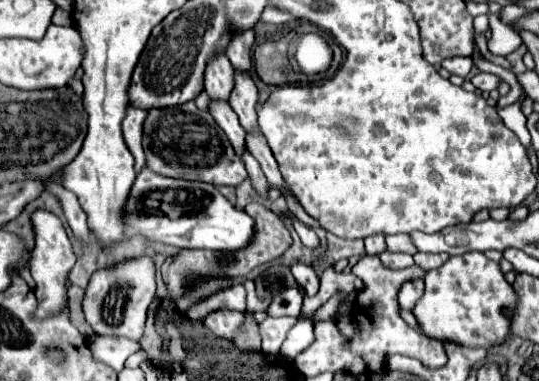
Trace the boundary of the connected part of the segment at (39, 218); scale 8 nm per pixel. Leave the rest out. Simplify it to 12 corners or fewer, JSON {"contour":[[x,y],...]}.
{"contour":[[47,209],[31,213],[31,275],[41,317],[67,303],[75,253]]}

